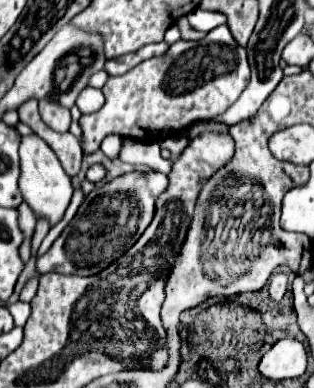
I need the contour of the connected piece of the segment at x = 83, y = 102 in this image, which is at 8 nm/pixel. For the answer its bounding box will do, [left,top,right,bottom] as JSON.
[76,87,104,113]

